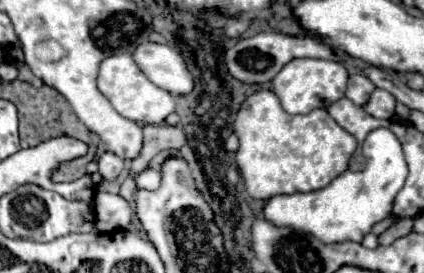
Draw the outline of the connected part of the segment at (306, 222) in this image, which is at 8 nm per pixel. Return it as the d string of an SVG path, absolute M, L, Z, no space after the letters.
M375 128L363 142L363 156L367 158L367 166L361 172L343 172L329 186L303 194L275 196L267 202L263 216L273 220L273 224L297 228L299 232L317 236L321 242L361 242L371 228L387 218L393 210L395 196L403 188L407 180L407 162L397 136L387 128Z

